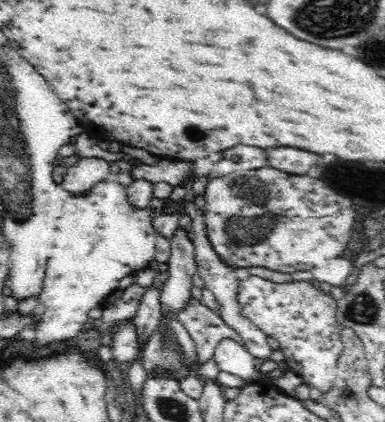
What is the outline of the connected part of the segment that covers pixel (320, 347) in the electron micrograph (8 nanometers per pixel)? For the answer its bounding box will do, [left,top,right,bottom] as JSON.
[236,275,343,392]

